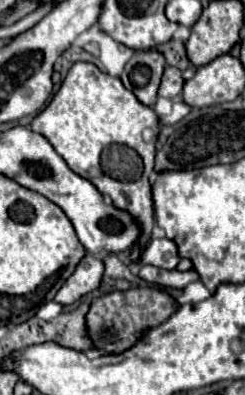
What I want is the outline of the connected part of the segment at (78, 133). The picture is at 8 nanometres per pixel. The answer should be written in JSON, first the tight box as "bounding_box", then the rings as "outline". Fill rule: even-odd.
{"bounding_box":[30,62,158,264],"outline":[[[76,62],[66,78],[62,80],[60,90],[54,94],[50,104],[32,120],[30,128],[48,138],[48,142],[58,150],[58,154],[66,160],[66,164],[82,178],[94,182],[94,186],[112,200],[112,206],[118,210],[126,210],[132,218],[138,218],[138,226],[142,226],[142,238],[134,242],[128,250],[128,262],[138,264],[140,254],[148,240],[152,238],[154,214],[152,214],[152,194],[150,194],[150,172],[154,168],[154,142],[144,142],[142,130],[150,128],[158,134],[158,116],[152,108],[138,102],[138,98],[124,88],[120,78],[114,78],[106,72],[100,72],[94,64]],[[108,144],[124,144],[134,148],[144,160],[144,174],[134,182],[120,182],[106,176],[100,168],[100,152]]]}

